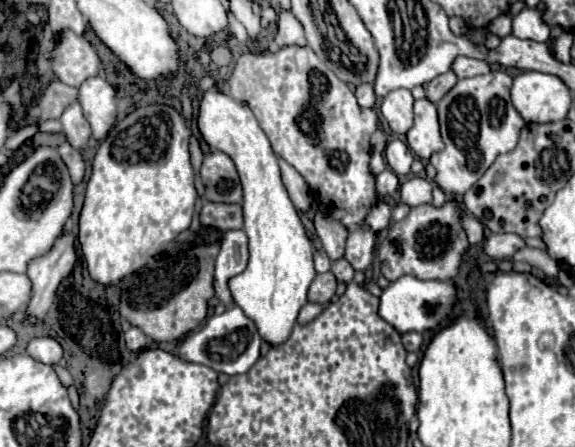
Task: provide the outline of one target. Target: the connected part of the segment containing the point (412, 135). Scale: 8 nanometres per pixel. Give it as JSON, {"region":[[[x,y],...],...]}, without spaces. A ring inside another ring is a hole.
{"region":[[[422,98],[414,102],[414,110],[416,110],[414,126],[406,132],[406,140],[408,140],[410,150],[420,160],[428,160],[434,152],[440,152],[444,148],[442,138],[440,138],[436,106],[428,102],[426,98]]]}

